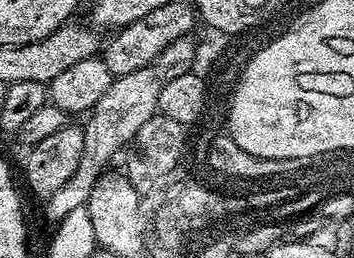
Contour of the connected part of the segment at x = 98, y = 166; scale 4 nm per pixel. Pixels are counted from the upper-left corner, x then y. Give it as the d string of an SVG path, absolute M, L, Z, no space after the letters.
M191 36L180 37L143 69L113 78L111 86L107 88L102 98L98 99L98 103L87 116L87 123L84 123L83 151L77 170L62 188L48 197L43 204L44 213L50 224L59 224L71 211L81 209L87 204L90 191L111 166L109 163L112 157L124 145L131 140L133 142L139 136L141 127L156 115L162 85L168 83L170 79L191 72L196 44Z

